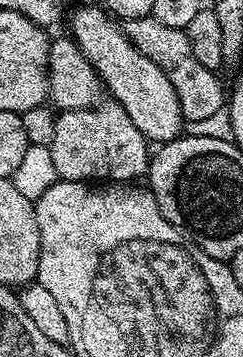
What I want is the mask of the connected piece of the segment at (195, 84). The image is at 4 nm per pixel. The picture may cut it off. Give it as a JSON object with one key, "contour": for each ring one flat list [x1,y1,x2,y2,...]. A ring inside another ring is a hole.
{"contour":[[154,17,129,18,123,23,123,33,127,34,128,41,136,45,136,49,144,53,145,58,154,60,162,72,166,72,166,80,174,84,174,92,178,104,182,104,182,116,185,123,207,120,214,116,214,112,225,109,226,86,220,83,220,74,206,68,206,64,198,61,194,56,194,48,188,39,187,30,169,28,166,24,158,24]]}

